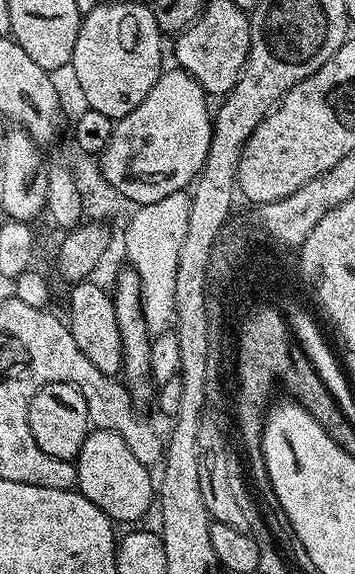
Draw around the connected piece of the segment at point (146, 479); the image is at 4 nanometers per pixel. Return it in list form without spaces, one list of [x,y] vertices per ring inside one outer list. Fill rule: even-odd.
[[[96,428],[90,429],[87,440],[83,440],[83,448],[77,454],[75,459],[77,468],[77,484],[76,489],[83,496],[87,496],[87,500],[91,500],[91,504],[95,504],[95,508],[99,508],[106,516],[113,519],[114,523],[133,522],[129,524],[137,524],[141,517],[149,510],[149,505],[155,502],[155,478],[151,475],[150,467],[139,464],[138,458],[131,452],[131,448],[127,448],[127,440],[123,440],[123,436],[119,436],[115,432],[107,432]]]

